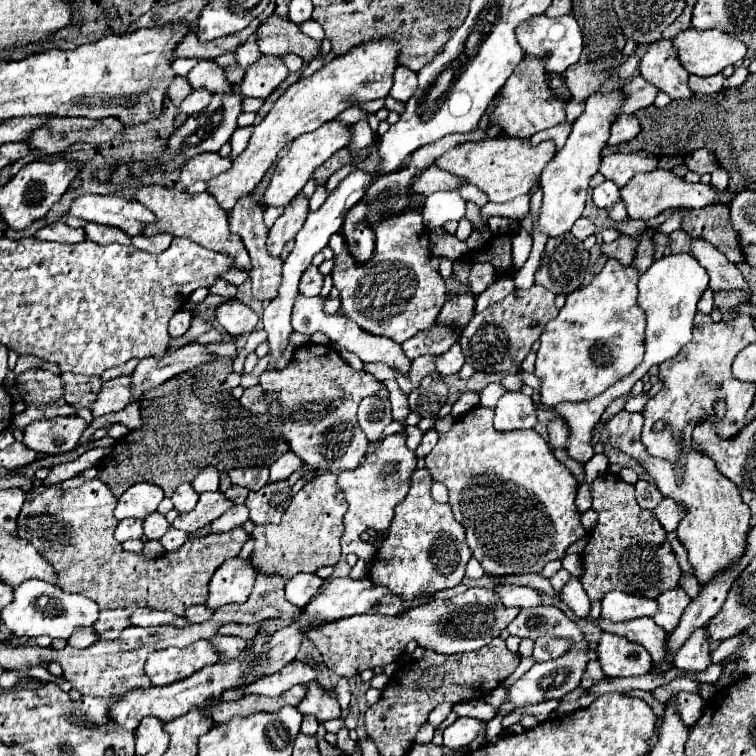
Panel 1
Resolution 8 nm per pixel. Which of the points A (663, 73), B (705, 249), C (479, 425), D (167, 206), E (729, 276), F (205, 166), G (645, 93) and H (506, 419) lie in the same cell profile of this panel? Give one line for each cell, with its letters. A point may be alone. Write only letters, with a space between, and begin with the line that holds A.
A
B E
C
D
F
G
H

